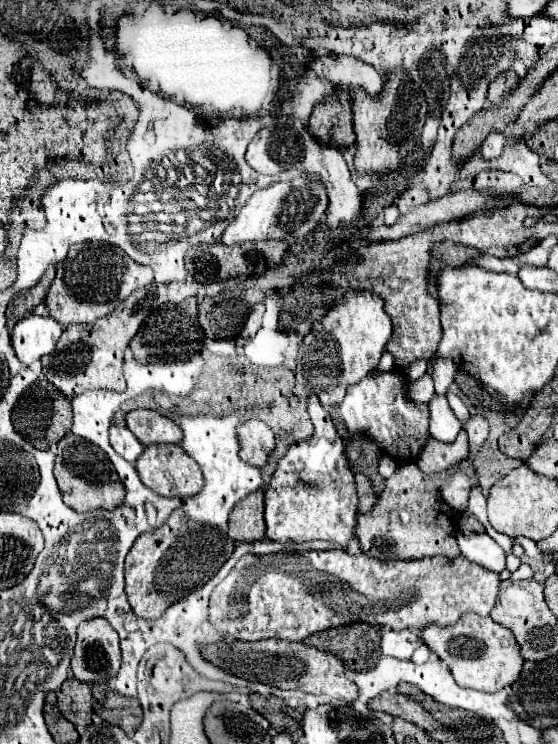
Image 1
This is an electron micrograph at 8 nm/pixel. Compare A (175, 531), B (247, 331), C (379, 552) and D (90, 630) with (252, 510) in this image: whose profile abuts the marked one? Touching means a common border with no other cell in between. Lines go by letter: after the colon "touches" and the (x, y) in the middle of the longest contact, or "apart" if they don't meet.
A: touches (229, 536)
B: apart
C: apart
D: apart

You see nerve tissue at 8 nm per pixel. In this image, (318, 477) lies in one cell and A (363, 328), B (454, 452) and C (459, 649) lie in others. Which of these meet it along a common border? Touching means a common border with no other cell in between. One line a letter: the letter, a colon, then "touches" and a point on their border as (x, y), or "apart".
A: touches (319, 400)
B: apart
C: apart

